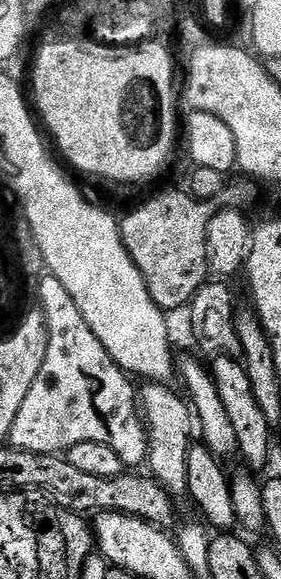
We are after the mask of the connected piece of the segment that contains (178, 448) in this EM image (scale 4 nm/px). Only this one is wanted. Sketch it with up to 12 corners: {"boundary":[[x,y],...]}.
{"boundary":[[146,382],[139,410],[148,474],[184,500],[195,446],[190,404]]}

